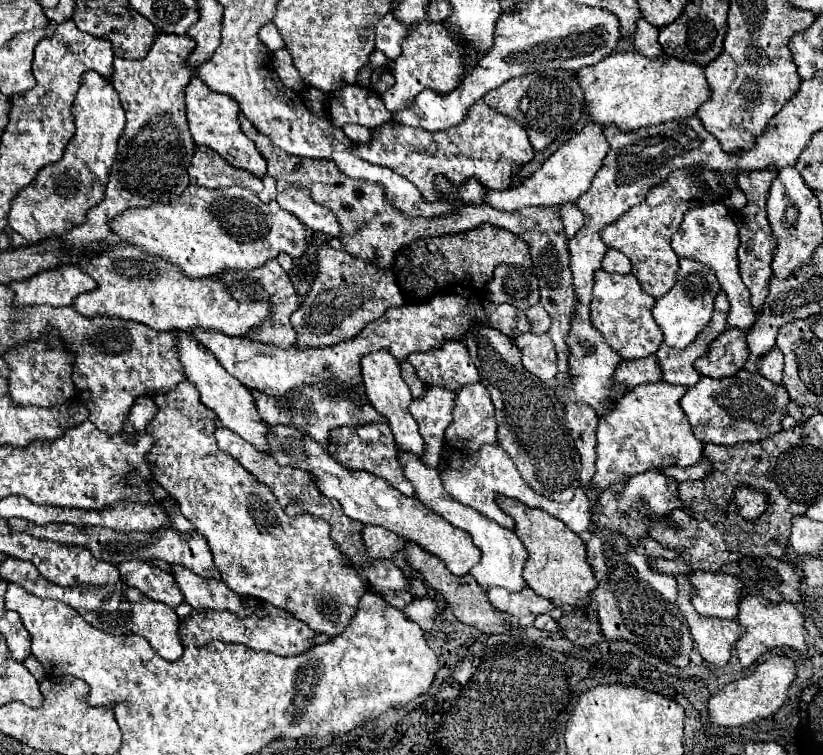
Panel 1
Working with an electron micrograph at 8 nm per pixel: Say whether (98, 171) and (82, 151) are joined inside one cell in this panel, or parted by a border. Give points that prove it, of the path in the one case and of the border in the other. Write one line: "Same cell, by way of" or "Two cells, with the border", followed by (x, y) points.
Same cell, by way of (90, 162)

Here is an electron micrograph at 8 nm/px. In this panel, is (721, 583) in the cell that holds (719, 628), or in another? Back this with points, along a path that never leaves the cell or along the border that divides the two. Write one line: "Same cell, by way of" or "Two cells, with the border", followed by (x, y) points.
Two cells, with the border (687, 575), (688, 580), (691, 580), (693, 586), (691, 603), (694, 605), (696, 612), (699, 612), (702, 616), (737, 619)

